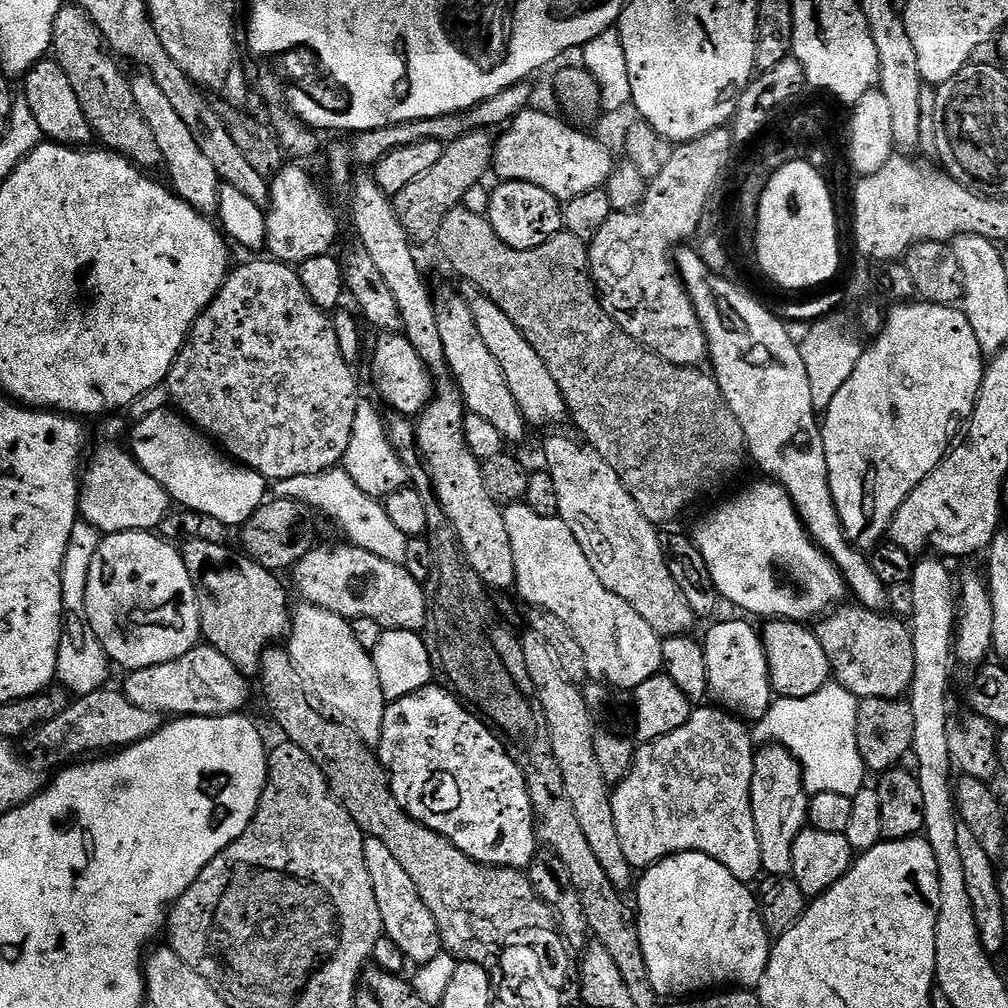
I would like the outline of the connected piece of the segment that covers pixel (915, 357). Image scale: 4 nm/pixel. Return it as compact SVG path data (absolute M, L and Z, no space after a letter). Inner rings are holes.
M896 302L889 308L892 309L883 317L880 331L875 333L873 340L876 341L865 347L864 352L858 358L858 366L854 366L854 374L850 374L850 378L846 378L846 386L842 386L842 390L838 390L838 394L834 394L834 402L830 402L830 406L822 416L830 494L834 498L834 506L846 538L854 547L861 550L875 548L889 535L892 519L902 506L902 502L906 502L906 498L920 485L922 478L929 476L948 455L950 445L953 443L952 427L955 424L963 425L972 417L976 399L980 396L980 387L986 367L984 351L978 346L978 338L974 338L974 330L970 327L970 322L966 322L966 314L959 307L927 302Z

